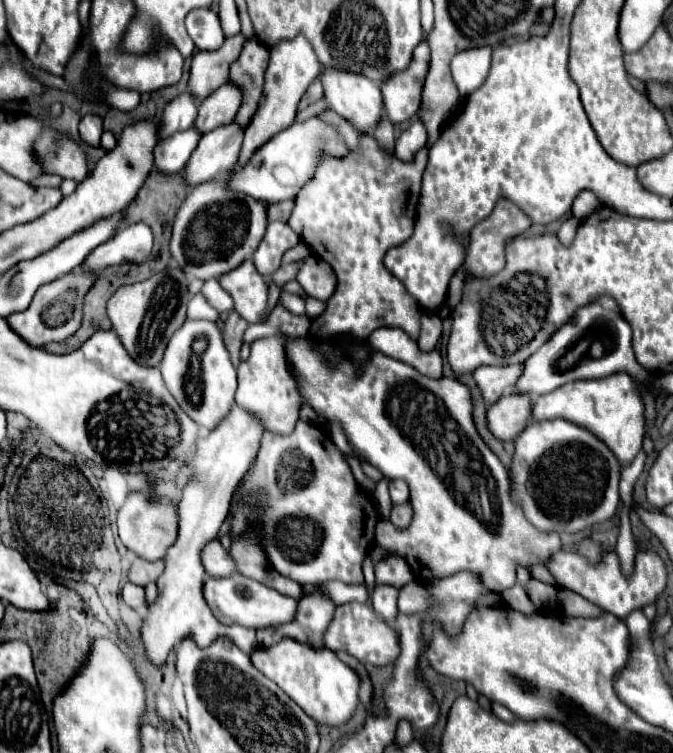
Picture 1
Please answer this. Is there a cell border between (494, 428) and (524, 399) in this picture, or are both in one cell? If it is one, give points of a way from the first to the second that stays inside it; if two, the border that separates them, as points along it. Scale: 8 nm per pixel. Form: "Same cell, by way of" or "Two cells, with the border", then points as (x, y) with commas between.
Same cell, by way of (510, 415)

